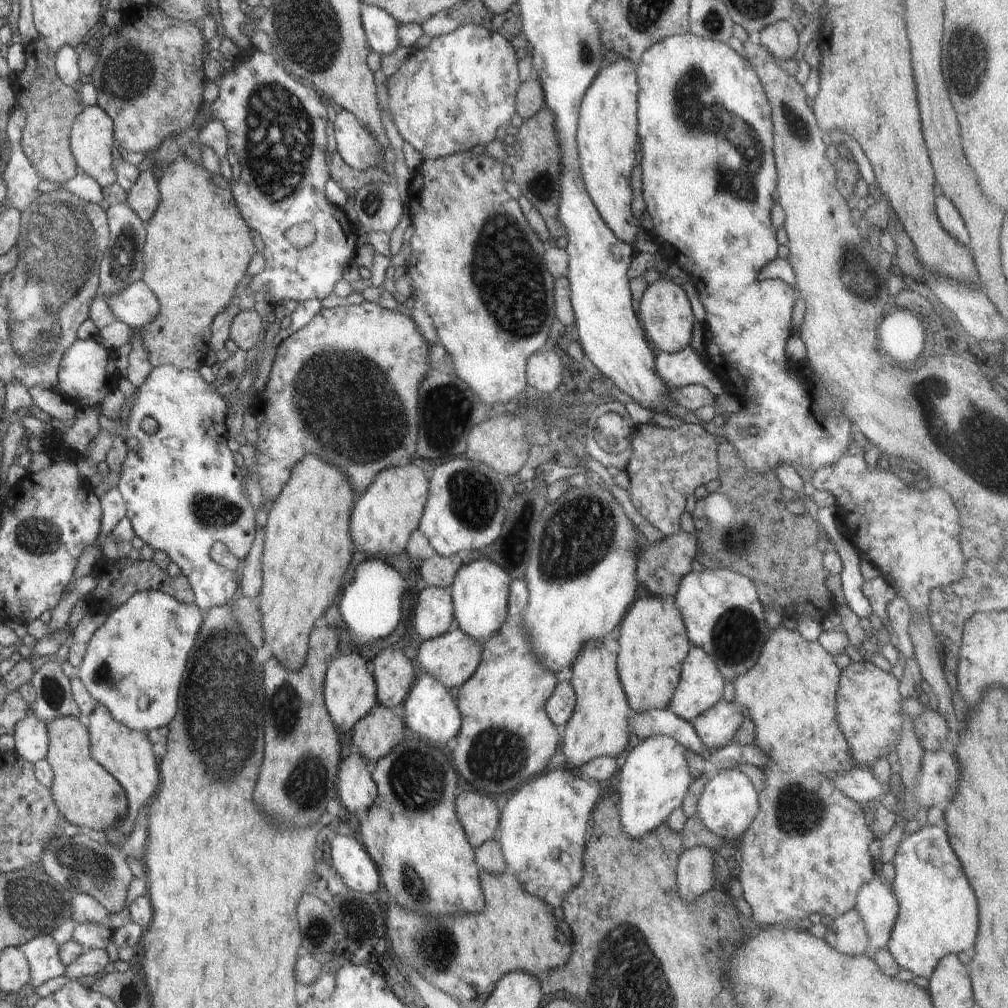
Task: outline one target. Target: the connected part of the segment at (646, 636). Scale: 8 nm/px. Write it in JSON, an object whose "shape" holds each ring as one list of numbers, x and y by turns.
{"shape":[[644,592,638,595,624,615,615,633,620,649,617,654,618,678,623,686,630,708,637,712,648,710,666,710,672,700,672,694,678,686,682,663,686,660,690,646,686,626,674,600,664,600,663,597,650,595]]}

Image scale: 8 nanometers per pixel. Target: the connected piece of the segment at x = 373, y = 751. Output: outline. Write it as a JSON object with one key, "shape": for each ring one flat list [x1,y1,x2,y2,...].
{"shape":[[378,703,372,708,370,714,366,714,362,720,356,722,351,741,352,749,357,749,366,758,366,761,373,766,379,758,384,758,388,752,404,740,404,730,408,734,399,710,386,708,386,706]]}

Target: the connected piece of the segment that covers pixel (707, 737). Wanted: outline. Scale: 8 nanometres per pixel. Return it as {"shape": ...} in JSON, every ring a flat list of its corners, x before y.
{"shape":[[720,700,693,720,692,726,708,750,728,746,734,741,744,720,742,708,735,701]]}

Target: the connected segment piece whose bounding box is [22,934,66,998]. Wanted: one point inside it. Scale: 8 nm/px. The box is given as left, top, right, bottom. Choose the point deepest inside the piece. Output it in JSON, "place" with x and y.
{"place":[42,952]}

